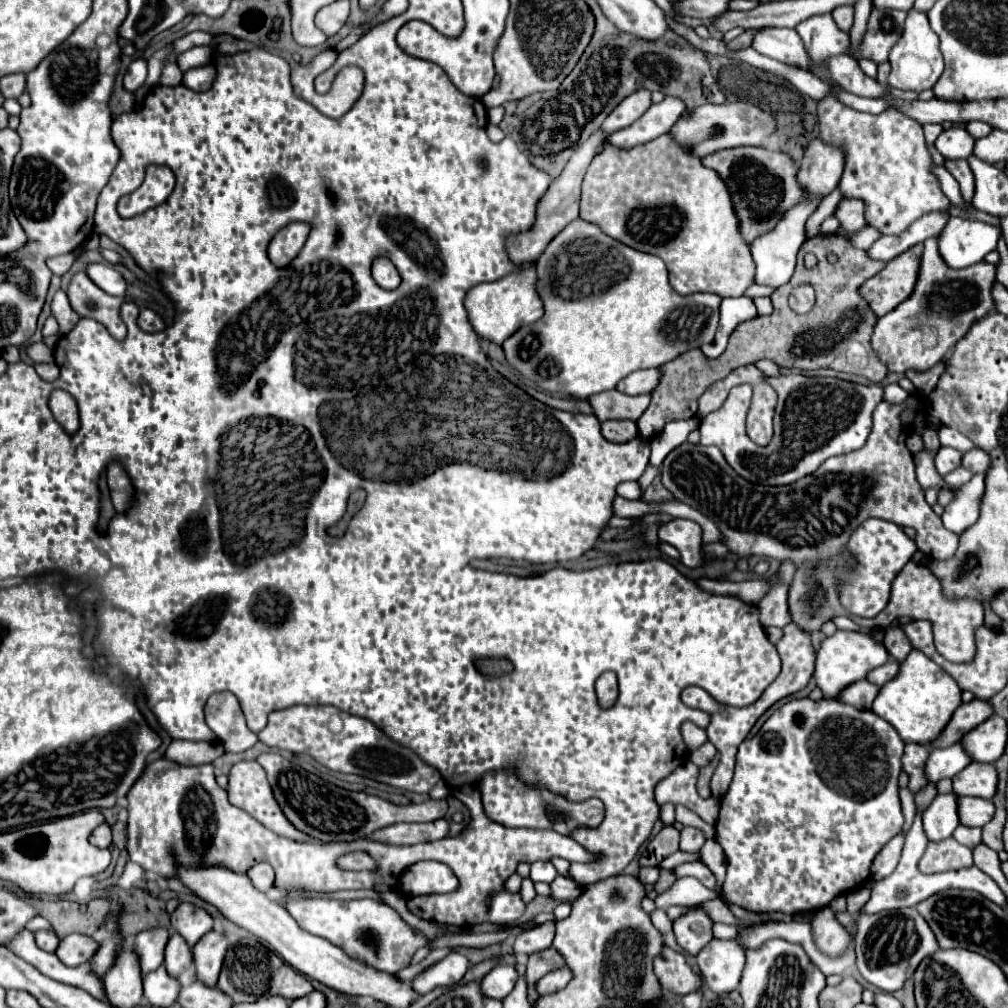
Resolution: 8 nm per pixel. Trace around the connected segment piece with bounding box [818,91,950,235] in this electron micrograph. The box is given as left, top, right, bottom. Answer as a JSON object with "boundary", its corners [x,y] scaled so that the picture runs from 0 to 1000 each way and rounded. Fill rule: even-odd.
{"boundary":[[[823,90],[817,98],[812,100],[812,138],[837,150],[839,164],[833,178],[833,191],[837,197],[855,197],[859,201],[859,223],[871,227],[875,233],[893,233],[919,211],[933,209],[942,213],[942,197],[935,191],[931,176],[923,170],[927,160],[919,146],[915,124],[909,118],[897,114],[891,106],[881,106],[873,114],[855,112],[833,102],[827,90]]]}

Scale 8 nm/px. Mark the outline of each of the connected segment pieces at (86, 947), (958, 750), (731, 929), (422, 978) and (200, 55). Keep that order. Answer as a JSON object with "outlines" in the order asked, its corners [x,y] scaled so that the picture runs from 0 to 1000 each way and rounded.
{"outlines":[[[[73,926],[73,928],[60,932],[56,949],[67,959],[77,959],[77,957],[85,955],[95,945],[95,941],[97,941],[97,936],[91,930]]],[[[952,737],[944,741],[937,741],[937,743],[925,743],[917,759],[917,769],[921,777],[931,777],[935,773],[944,773],[960,757],[964,757],[964,753],[956,747]]],[[[708,916],[708,930],[712,932],[726,932],[730,930],[730,920],[720,916]]],[[[452,943],[444,945],[438,953],[427,957],[425,961],[421,961],[411,973],[409,973],[409,981],[417,987],[423,987],[427,983],[431,983],[433,979],[438,977],[450,977],[454,975],[460,965],[464,961],[464,951]]],[[[207,46],[193,47],[178,55],[176,63],[182,71],[185,71],[188,67],[206,63],[209,55],[210,49]]]]}

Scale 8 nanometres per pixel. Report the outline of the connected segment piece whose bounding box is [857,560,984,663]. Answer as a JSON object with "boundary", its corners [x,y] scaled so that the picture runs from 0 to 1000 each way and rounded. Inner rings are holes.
{"boundary":[[[903,556],[893,570],[889,572],[889,578],[885,580],[885,594],[881,602],[864,614],[853,613],[850,619],[854,624],[877,624],[887,618],[891,612],[907,612],[907,614],[919,614],[927,620],[927,640],[935,652],[938,652],[944,658],[964,658],[968,652],[968,636],[966,636],[966,624],[976,618],[976,602],[968,594],[942,594],[937,584],[935,576],[921,564],[920,562],[907,559]]]}

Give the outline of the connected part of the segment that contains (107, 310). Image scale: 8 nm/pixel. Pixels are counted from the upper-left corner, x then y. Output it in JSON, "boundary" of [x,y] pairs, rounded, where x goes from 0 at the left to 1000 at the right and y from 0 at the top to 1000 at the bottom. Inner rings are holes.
{"boundary":[[[83,269],[71,275],[71,281],[65,291],[71,307],[77,309],[79,314],[91,314],[103,320],[113,336],[121,336],[125,332],[125,324],[119,318],[119,311],[117,311],[123,295],[107,293],[105,289],[95,285]]]}

